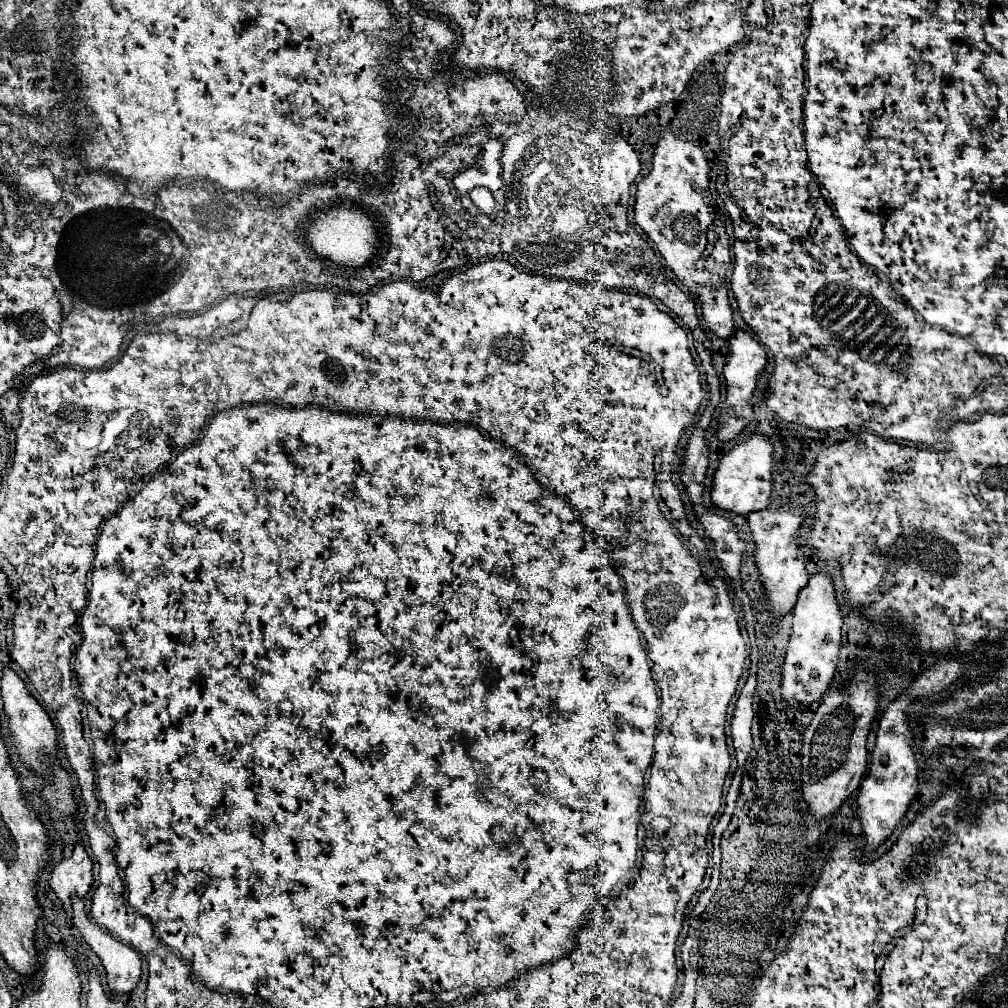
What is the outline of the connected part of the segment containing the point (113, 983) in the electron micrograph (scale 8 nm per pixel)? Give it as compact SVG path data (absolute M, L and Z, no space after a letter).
M72 898L72 910L74 910L74 926L80 930L80 936L84 938L84 942L94 950L94 954L100 958L104 970L106 970L106 982L112 990L112 994L128 994L132 992L132 988L136 988L138 980L140 980L140 954L136 950L132 950L130 946L122 944L120 940L112 938L106 930L102 930L100 926L96 926L86 912L86 906L80 898Z

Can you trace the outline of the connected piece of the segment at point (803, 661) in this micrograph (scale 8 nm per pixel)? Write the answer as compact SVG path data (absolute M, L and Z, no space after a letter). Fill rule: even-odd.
M814 574L806 588L800 590L798 602L792 610L794 624L788 642L784 670L782 670L782 700L788 706L808 708L812 702L820 700L830 688L834 670L838 664L838 650L842 638L842 614L834 596L832 578L828 574Z

